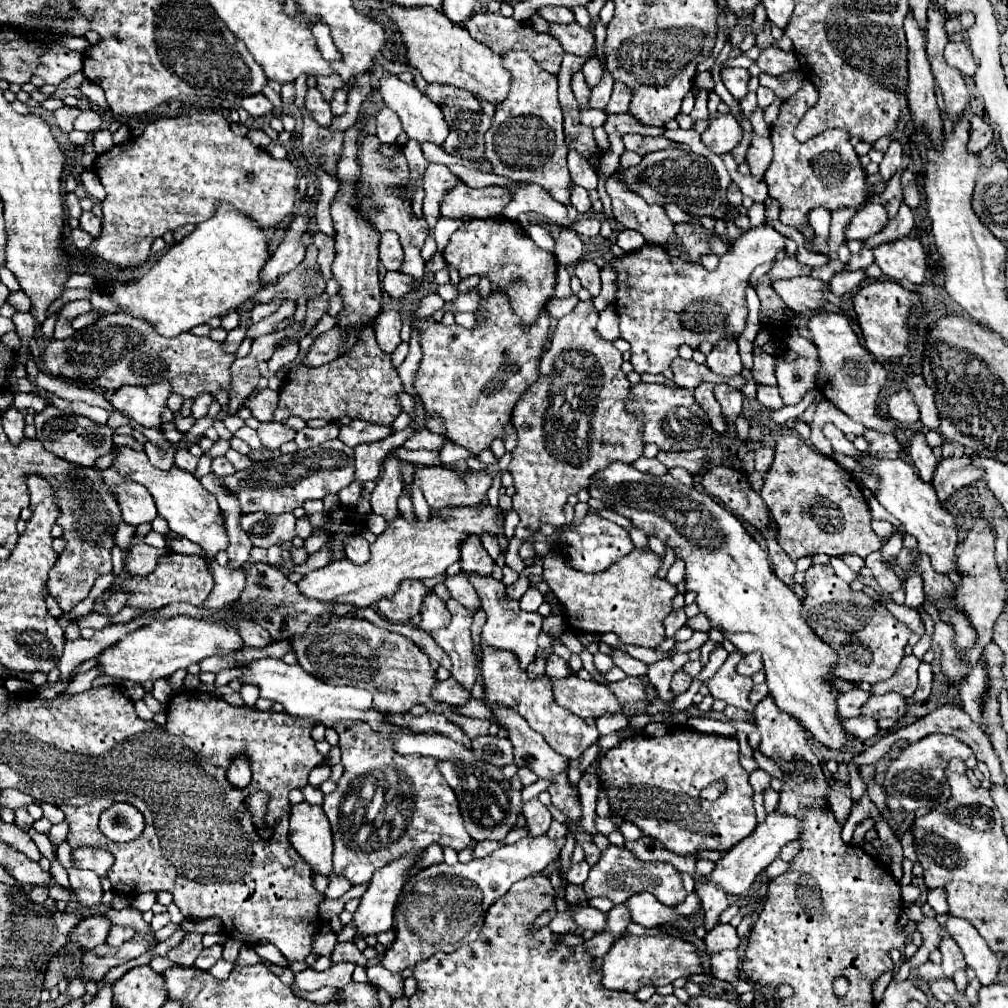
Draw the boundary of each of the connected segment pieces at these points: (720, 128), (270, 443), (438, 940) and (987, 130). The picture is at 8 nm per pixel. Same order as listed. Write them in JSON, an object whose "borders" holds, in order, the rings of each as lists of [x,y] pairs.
{"borders":[[[[729,113],[729,115],[717,115],[707,127],[707,131],[701,135],[701,141],[711,153],[723,155],[731,153],[741,143],[741,137],[743,137],[741,125]]],[[[261,423],[259,429],[257,429],[257,433],[259,433],[261,443],[263,443],[267,449],[271,449],[271,451],[275,451],[275,449],[279,449],[283,443],[295,439],[295,431],[291,431],[291,429],[285,427],[283,423]]],[[[539,835],[539,837],[525,837],[513,845],[501,845],[497,851],[493,851],[491,855],[483,857],[483,859],[473,859],[465,865],[455,863],[455,865],[447,865],[447,863],[437,863],[431,865],[423,871],[419,871],[415,875],[417,881],[413,881],[411,891],[403,891],[399,901],[397,901],[397,909],[395,909],[395,927],[399,929],[397,941],[393,943],[393,947],[383,955],[381,965],[385,969],[389,969],[391,973],[401,973],[407,967],[413,967],[415,963],[429,959],[435,951],[447,949],[447,947],[455,947],[461,945],[461,941],[465,941],[465,937],[471,933],[471,929],[483,921],[485,911],[489,909],[489,905],[499,899],[501,895],[505,895],[509,891],[509,887],[513,883],[517,883],[519,879],[525,879],[529,875],[541,873],[551,861],[559,859],[561,849],[565,845],[565,837],[551,841],[547,835]]],[[[975,115],[971,119],[971,139],[969,139],[971,153],[981,153],[991,143],[991,139],[993,139],[993,127]]]]}

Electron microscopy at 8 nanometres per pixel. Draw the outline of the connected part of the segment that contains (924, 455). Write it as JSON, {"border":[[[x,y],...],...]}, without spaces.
{"border":[[[915,431],[909,453],[911,453],[911,459],[917,467],[917,471],[919,471],[919,477],[925,483],[931,483],[933,475],[935,475],[935,469],[937,469],[937,459],[935,459],[931,447],[925,443],[925,433],[923,431]]]}

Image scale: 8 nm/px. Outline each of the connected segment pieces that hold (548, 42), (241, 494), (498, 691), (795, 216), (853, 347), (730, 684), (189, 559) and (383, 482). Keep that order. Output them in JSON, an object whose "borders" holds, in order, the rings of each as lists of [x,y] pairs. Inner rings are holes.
{"borders":[[[[485,11],[485,13],[473,15],[473,17],[465,23],[465,29],[471,33],[471,37],[473,37],[475,41],[487,45],[487,47],[493,49],[495,53],[505,55],[507,51],[525,51],[525,53],[529,53],[529,55],[537,61],[537,65],[539,65],[541,69],[545,69],[547,73],[553,73],[553,75],[559,73],[559,65],[561,65],[561,59],[563,59],[563,55],[565,55],[561,43],[559,43],[553,35],[549,35],[549,33],[537,33],[529,23],[519,23],[519,21],[515,21],[513,17],[503,17],[501,13],[489,13],[489,11]]],[[[339,439],[325,441],[307,451],[293,455],[279,455],[265,463],[255,463],[251,469],[237,471],[235,475],[223,477],[225,487],[239,499],[243,513],[287,513],[295,507],[303,507],[309,499],[323,499],[327,493],[339,493],[343,487],[355,481],[355,459],[353,449]]],[[[481,641],[481,645],[483,645],[483,663],[481,663],[483,703],[489,709],[509,707],[509,709],[517,711],[531,725],[531,729],[535,729],[537,733],[541,733],[547,739],[547,743],[551,745],[553,751],[567,757],[569,761],[577,759],[587,747],[591,747],[599,739],[599,731],[595,725],[587,725],[583,719],[579,719],[577,715],[571,715],[571,711],[567,711],[565,707],[555,703],[555,697],[551,691],[551,681],[547,675],[531,679],[519,667],[519,661],[515,659],[515,655],[511,655],[511,651],[487,647],[487,643],[483,643],[483,641]]],[[[807,81],[793,97],[781,103],[781,113],[777,121],[771,125],[771,141],[775,147],[773,161],[765,171],[765,183],[769,189],[769,197],[781,203],[783,225],[801,229],[809,223],[809,211],[815,207],[825,207],[827,211],[837,211],[843,207],[859,207],[867,201],[869,187],[865,183],[867,175],[859,163],[859,155],[849,143],[849,135],[845,131],[829,129],[805,145],[797,143],[793,131],[799,119],[805,115],[809,107],[817,101],[817,91],[811,81]]],[[[821,313],[809,319],[809,331],[813,335],[813,343],[821,361],[817,387],[825,395],[825,399],[829,399],[847,417],[851,417],[867,429],[875,429],[879,433],[895,433],[897,425],[893,421],[887,421],[879,413],[877,405],[879,393],[887,383],[887,371],[859,343],[859,337],[853,331],[849,319],[843,313]]],[[[739,651],[729,653],[727,661],[705,683],[705,687],[709,687],[709,691],[715,699],[723,699],[727,705],[735,705],[735,707],[741,707],[741,709],[753,713],[753,705],[749,703],[749,693],[753,689],[753,681],[751,681],[751,677],[743,677],[735,671],[741,657],[743,657],[743,653],[739,653]]],[[[169,553],[163,559],[159,559],[155,571],[145,577],[129,577],[123,581],[125,587],[131,589],[129,597],[129,607],[135,609],[159,609],[173,602],[191,603],[201,607],[203,601],[209,597],[213,589],[213,577],[205,567],[205,561],[199,555],[179,555],[179,553]],[[161,599],[161,605],[159,605]]],[[[387,455],[383,463],[383,475],[377,479],[377,485],[371,493],[371,509],[373,513],[381,515],[391,523],[397,515],[397,499],[403,491],[403,481],[401,481],[401,459],[397,455]]]]}

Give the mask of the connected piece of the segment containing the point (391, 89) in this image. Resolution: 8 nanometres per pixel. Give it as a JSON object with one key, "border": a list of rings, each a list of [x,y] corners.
{"border":[[[377,67],[375,73],[373,73],[373,87],[375,89],[381,87],[379,93],[383,95],[385,105],[399,115],[399,119],[403,123],[403,131],[407,133],[409,139],[415,139],[419,143],[429,141],[429,143],[435,143],[435,145],[443,147],[443,143],[447,139],[447,133],[449,133],[449,125],[441,117],[439,107],[435,107],[435,103],[431,103],[431,99],[427,99],[427,95],[423,95],[417,87],[411,87],[411,85],[403,83],[399,77],[385,73],[381,67]]]}

